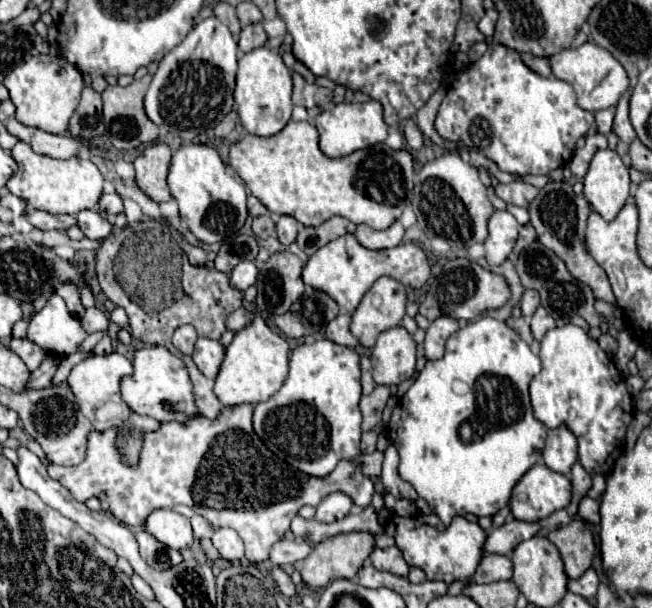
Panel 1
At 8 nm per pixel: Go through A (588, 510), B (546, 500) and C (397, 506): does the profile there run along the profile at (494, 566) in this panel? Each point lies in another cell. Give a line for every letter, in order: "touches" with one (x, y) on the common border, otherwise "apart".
A: apart
B: apart
C: apart

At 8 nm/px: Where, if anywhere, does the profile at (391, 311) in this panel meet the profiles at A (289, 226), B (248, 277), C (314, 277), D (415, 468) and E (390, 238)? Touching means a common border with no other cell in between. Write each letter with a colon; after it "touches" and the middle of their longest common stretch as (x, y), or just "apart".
A: apart
B: apart
C: touches (373, 284)
D: apart
E: apart

